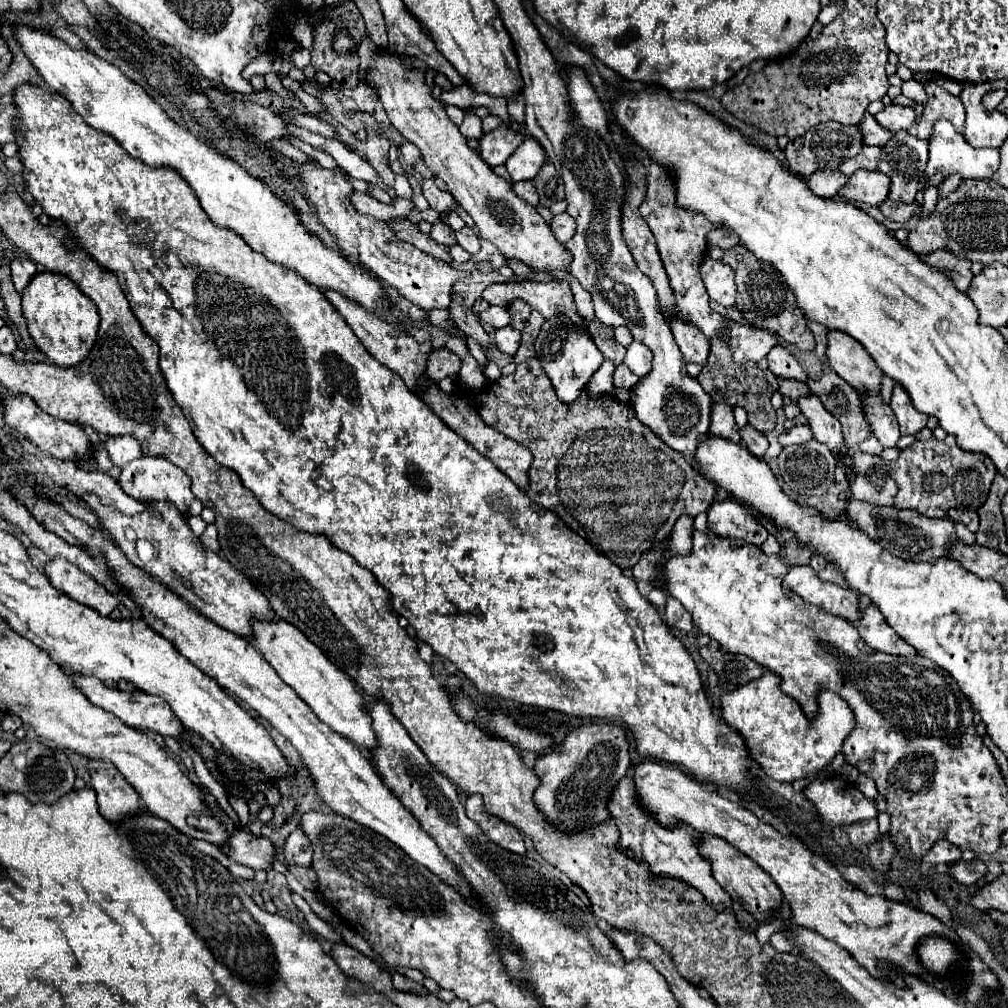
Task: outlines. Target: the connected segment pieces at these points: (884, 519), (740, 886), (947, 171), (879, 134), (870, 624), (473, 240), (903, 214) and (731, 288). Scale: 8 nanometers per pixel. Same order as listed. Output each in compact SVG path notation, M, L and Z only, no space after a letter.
M850 499L848 521L850 521L850 525L864 529L868 537L876 539L876 543L880 543L886 551L890 551L892 555L902 557L902 559L928 561L928 559L936 559L940 555L948 555L948 543L950 543L950 539L956 539L954 525L950 519L930 519L912 509L878 507L878 505L862 503L856 499Z
M700 833L698 851L712 865L714 879L730 893L730 897L734 901L738 901L746 911L754 913L754 917L758 921L762 921L768 915L768 911L780 903L780 899L782 899L780 887L776 887L776 883L772 883L772 879L768 879L766 871L760 871L760 867L756 867L756 863L752 863L752 859L748 859L744 853L736 851L736 847L732 847L724 839L710 835L710 833Z
M940 119L934 127L932 139L930 139L930 159L926 165L926 175L932 177L936 171L942 171L942 177L950 177L958 173L962 179L990 179L998 171L998 149L974 149L964 141L964 135L956 131L948 121Z
M866 113L864 119L860 121L860 129L864 131L864 143L866 143L866 145L884 147L884 143L888 143L890 137L892 137L892 133L890 133L888 129L880 127L870 113Z
M870 605L868 609L862 611L862 619L858 623L858 633L860 637L876 651L880 653L890 653L890 655L914 655L916 649L902 641L896 631L886 623L884 615Z
M462 227L460 231L456 231L456 239L470 255L476 255L480 251L480 239L474 233L474 229L470 229L470 227Z
M886 199L886 203L882 203L880 209L882 209L882 213L884 213L886 217L890 217L890 219L894 219L894 221L898 221L898 223L908 223L908 221L914 217L914 213L922 209L922 205L920 205L920 203L904 205L904 203L894 203L894 201Z
M708 257L700 265L700 273L708 289L710 301L716 301L718 305L724 305L724 307L732 307L736 303L736 285L732 279L732 269L726 263L720 263Z

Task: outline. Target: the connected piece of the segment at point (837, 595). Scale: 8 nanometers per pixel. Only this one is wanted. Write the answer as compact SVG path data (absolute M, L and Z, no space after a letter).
M810 565L792 567L786 573L786 585L790 585L806 603L820 607L826 613L838 615L856 623L860 619L860 597L852 589L844 589L836 583L818 579Z

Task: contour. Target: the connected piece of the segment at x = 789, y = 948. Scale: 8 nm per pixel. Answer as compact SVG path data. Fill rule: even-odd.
M782 932L772 935L769 943L777 952L794 953L794 951L796 951L796 949L794 949L794 945L788 941L788 938Z

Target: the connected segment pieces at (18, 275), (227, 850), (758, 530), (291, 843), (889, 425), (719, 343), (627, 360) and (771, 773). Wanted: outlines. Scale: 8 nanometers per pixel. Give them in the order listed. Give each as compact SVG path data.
M14 259L10 263L10 269L12 269L12 283L18 293L22 293L26 285L32 281L32 277L38 273L36 263L32 263L30 259Z
M234 831L230 839L220 847L224 855L228 855L232 861L258 869L272 869L274 859L274 845L266 837L256 837L246 831Z
M724 499L710 505L708 531L726 539L742 539L752 545L760 545L768 537L768 529L754 517L754 513L740 507L734 499Z
M296 829L288 835L286 839L286 845L284 845L284 859L286 859L286 865L292 867L292 865L310 865L312 861L312 845L308 843L304 831Z
M874 395L864 399L864 411L868 423L872 425L872 433L878 437L878 441L884 447L894 447L900 439L900 431L896 427L896 417L890 405L886 405L880 395Z
M720 337L710 339L710 355L698 375L698 383L704 387L704 391L710 393L714 403L728 403L730 407L736 407L736 405L744 407L748 413L750 425L760 433L768 433L776 425L776 411L772 409L772 403L770 403L772 387L766 387L766 379L776 379L776 375L772 375L772 371L768 369L766 371L758 369L756 363L734 363L732 357L728 355L728 347L724 339Z
M632 341L626 347L626 357L624 357L624 365L636 373L638 377L644 377L650 369L652 369L652 351L638 341Z
M766 671L760 679L754 679L742 687L738 687L732 693L724 693L722 695L722 719L734 727L746 741L752 759L756 759L760 763L760 767L764 769L764 773L776 781L796 781L808 775L814 775L822 769L826 769L834 755L842 751L844 739L852 733L856 719L852 709L848 707L848 703L844 703L844 699L840 699L840 695L836 695L834 691L820 691L818 695L818 715L816 717L808 717L800 705L790 695L784 695L780 691L780 683L782 679L772 673Z

